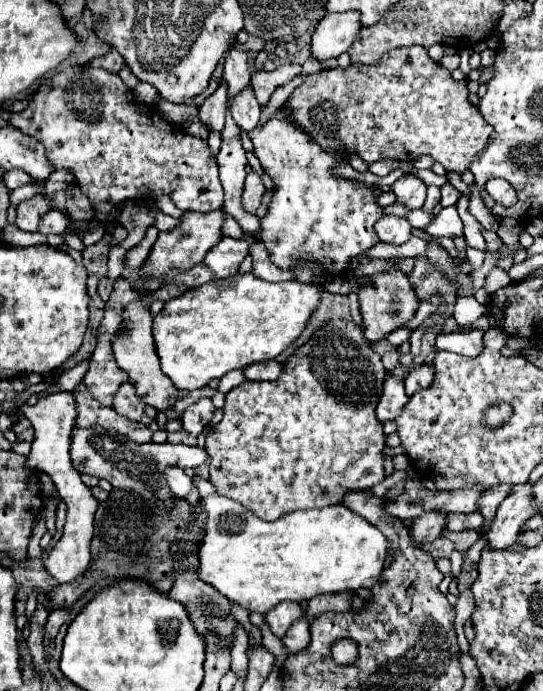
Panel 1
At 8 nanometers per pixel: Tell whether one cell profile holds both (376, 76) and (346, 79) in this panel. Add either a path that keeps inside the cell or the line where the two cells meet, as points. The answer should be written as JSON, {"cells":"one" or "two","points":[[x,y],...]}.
{"cells":"one","points":[[368,82]]}

